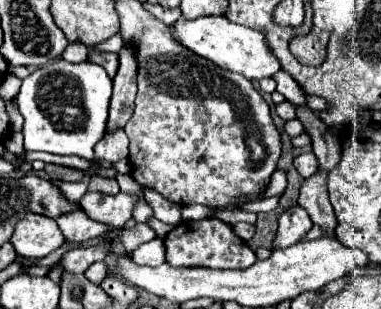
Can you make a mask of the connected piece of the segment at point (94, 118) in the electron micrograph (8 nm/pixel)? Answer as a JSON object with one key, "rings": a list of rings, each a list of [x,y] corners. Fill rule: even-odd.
{"rings":[[[56,59],[54,63],[36,69],[22,81],[20,93],[16,95],[18,109],[24,115],[24,149],[54,155],[78,155],[92,161],[94,145],[106,133],[110,95],[112,81],[96,63],[68,63]]]}

